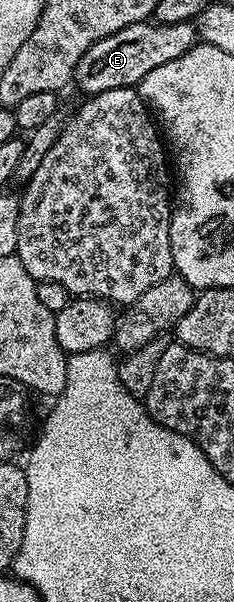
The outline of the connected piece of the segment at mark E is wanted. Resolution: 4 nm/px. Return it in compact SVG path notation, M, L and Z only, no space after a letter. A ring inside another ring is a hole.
M144 22L125 26L125 30L117 30L117 34L109 34L109 38L101 38L85 50L75 67L74 87L79 87L87 96L96 96L105 90L135 88L143 81L145 74L149 74L149 70L157 70L157 66L165 66L165 62L181 58L181 54L188 52L196 42L197 28L191 22Z

